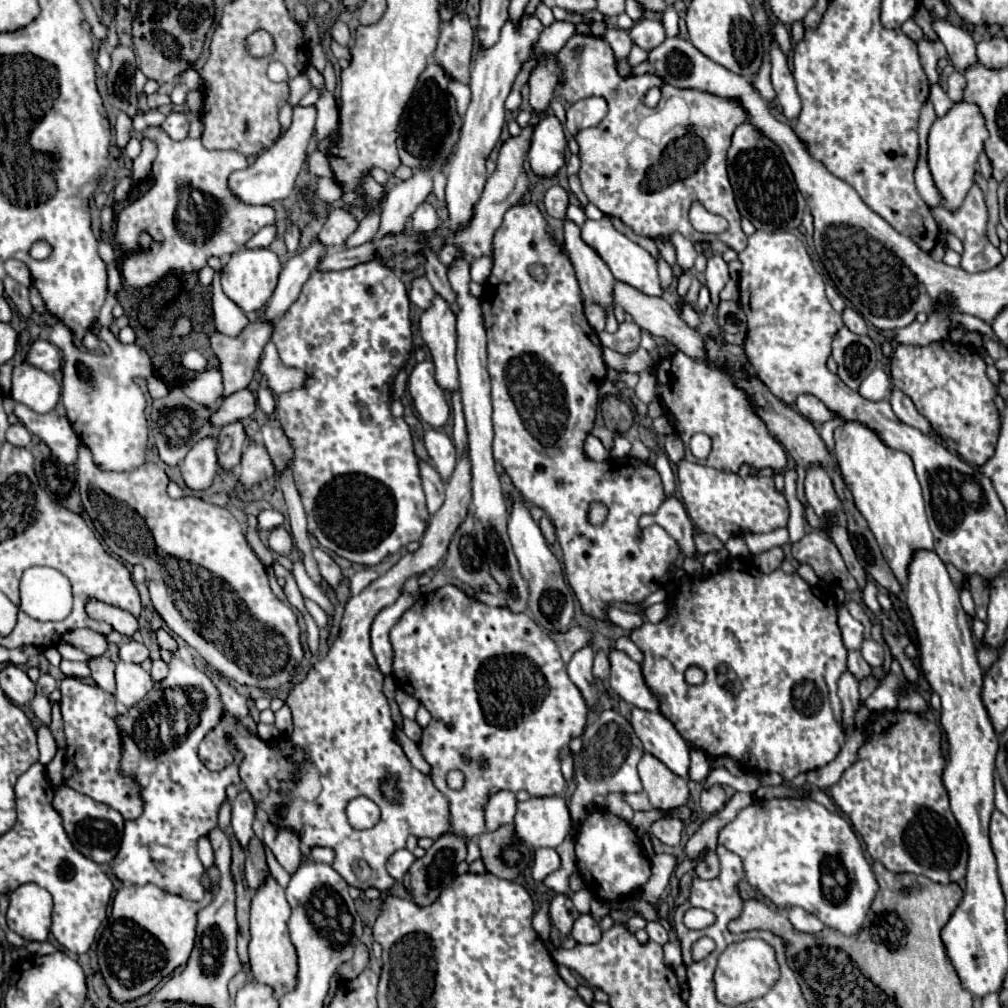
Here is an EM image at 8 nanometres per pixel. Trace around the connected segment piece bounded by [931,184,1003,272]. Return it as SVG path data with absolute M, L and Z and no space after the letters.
M973 184L971 192L967 194L967 198L963 200L959 212L955 212L955 216L951 216L951 212L943 212L943 208L931 208L931 214L937 222L939 228L945 228L947 232L955 234L961 244L963 244L963 256L961 256L961 268L965 272L983 272L983 270L989 270L989 268L995 268L1003 256L1001 252L987 240L987 234L985 234L985 228L987 228L987 208L985 208L985 198L983 198L983 192L977 184Z

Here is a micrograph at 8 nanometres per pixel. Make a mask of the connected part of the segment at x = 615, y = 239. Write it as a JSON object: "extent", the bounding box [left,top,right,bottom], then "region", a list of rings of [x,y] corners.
{"extent":[581,216,663,297],"region":[[[607,216],[601,220],[585,220],[585,224],[581,226],[581,240],[601,256],[601,260],[609,266],[615,280],[625,282],[625,284],[641,290],[647,296],[660,297],[663,295],[663,290],[659,286],[659,274],[657,274],[655,258],[647,250],[643,250],[639,244],[635,244],[627,236],[619,234]]]}

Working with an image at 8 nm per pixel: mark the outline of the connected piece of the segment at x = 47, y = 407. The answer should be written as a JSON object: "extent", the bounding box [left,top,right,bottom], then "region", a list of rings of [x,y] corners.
{"extent":[13,362,61,412],"region":[[[23,362],[13,368],[13,400],[29,406],[35,412],[51,412],[59,402],[61,386],[41,368]]]}

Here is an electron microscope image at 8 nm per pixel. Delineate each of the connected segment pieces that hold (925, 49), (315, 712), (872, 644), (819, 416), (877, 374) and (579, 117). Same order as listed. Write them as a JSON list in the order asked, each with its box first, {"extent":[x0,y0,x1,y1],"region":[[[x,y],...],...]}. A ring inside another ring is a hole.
[{"extent":[917,40,947,84],"region":[[[919,40],[917,46],[919,46],[919,58],[921,58],[923,70],[925,70],[927,78],[929,78],[929,84],[935,84],[939,80],[937,60],[939,58],[945,58],[947,56],[947,50],[945,50],[945,46],[939,40],[933,40],[933,42]]]},{"extent":[199,454,471,892],"region":[[[467,454],[457,462],[455,472],[447,480],[445,504],[437,514],[431,516],[421,548],[417,552],[405,554],[389,572],[371,582],[361,594],[351,596],[345,604],[345,614],[341,620],[341,632],[333,642],[329,654],[319,660],[303,682],[295,684],[289,692],[287,706],[293,714],[295,730],[291,738],[281,742],[265,744],[257,736],[249,736],[245,728],[237,724],[237,718],[223,716],[219,726],[215,726],[199,746],[199,758],[209,770],[221,770],[233,762],[233,754],[227,744],[221,744],[221,736],[229,736],[237,750],[245,754],[239,774],[245,788],[251,792],[253,800],[267,812],[271,822],[277,826],[291,828],[299,834],[301,844],[329,846],[337,852],[333,868],[345,878],[347,884],[367,890],[369,886],[385,892],[393,886],[393,878],[385,872],[389,856],[405,848],[407,838],[413,834],[417,838],[439,838],[451,828],[449,802],[433,786],[431,778],[415,770],[401,746],[393,738],[395,724],[391,720],[391,710],[383,694],[383,674],[375,662],[369,642],[371,622],[377,612],[391,606],[409,576],[419,576],[445,556],[447,546],[463,516],[471,506],[471,464]],[[305,766],[317,770],[321,780],[321,794],[313,802],[305,802],[293,794],[299,780],[305,776]],[[389,774],[401,780],[401,800],[391,802],[381,794],[381,780]],[[357,796],[371,798],[381,808],[381,818],[371,830],[355,830],[347,822],[345,808],[349,800]]]},{"extent":[861,640,885,668],"region":[[[865,640],[861,644],[861,654],[863,654],[863,658],[867,660],[867,664],[871,668],[877,668],[877,666],[883,664],[883,652],[885,652],[883,646],[879,642],[875,642],[875,640]]]},{"extent":[795,394,833,424],"region":[[[801,394],[801,396],[797,398],[795,406],[797,406],[797,410],[799,410],[807,420],[811,420],[811,422],[815,422],[815,424],[823,424],[823,422],[827,422],[827,420],[833,418],[833,414],[825,408],[825,404],[823,404],[819,398],[815,398],[813,394]]]},{"extent":[859,370,891,402],"region":[[[873,370],[873,372],[863,380],[863,384],[859,386],[859,394],[861,394],[865,400],[871,400],[871,402],[885,400],[889,390],[891,390],[891,382],[889,382],[889,376],[887,376],[883,370]]]},{"extent":[565,96,607,136],"region":[[[597,96],[583,98],[567,110],[565,128],[575,136],[579,130],[599,124],[605,118],[605,114],[607,114],[607,102],[603,98]]]}]

